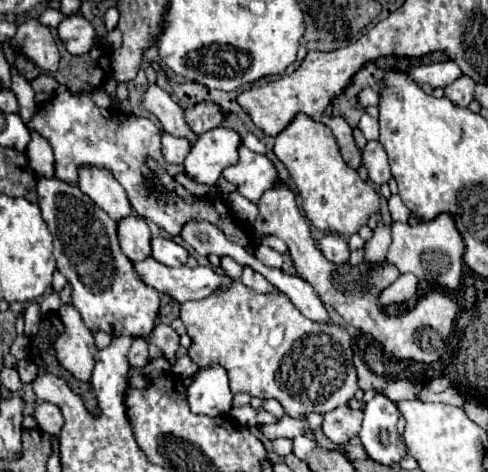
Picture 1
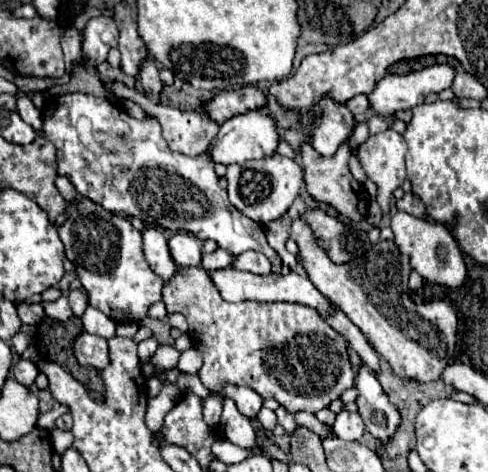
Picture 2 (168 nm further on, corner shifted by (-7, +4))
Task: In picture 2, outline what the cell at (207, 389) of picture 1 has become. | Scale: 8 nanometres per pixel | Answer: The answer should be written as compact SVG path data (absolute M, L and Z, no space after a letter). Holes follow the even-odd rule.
M214 393L212 397L204 399L204 421L210 427L218 427L220 413L222 413L222 395L220 393Z

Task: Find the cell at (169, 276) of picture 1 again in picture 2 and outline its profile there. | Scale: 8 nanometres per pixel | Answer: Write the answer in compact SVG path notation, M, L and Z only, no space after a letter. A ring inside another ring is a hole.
M218 269L210 273L214 285L218 287L220 295L226 301L238 303L238 301L246 301L246 299L254 299L254 301L290 301L290 303L300 303L300 305L308 305L312 309L316 309L322 317L324 315L332 315L332 311L336 311L336 307L330 303L328 297L324 297L308 277L302 277L294 271L290 271L290 275L280 275L280 273L270 273L266 277L262 275L252 275L246 271L238 271L238 269Z

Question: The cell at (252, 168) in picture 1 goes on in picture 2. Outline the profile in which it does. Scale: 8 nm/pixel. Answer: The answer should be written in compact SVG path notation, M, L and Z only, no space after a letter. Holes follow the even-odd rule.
M272 155L272 157L260 159L260 161L248 161L246 165L228 165L226 181L228 181L226 191L228 191L228 199L230 199L232 207L236 207L236 209L238 209L242 215L246 215L248 219L252 219L252 221L256 221L256 223L260 223L260 225L266 225L266 223L282 217L282 215L288 211L288 207L292 205L292 201L296 199L296 195L298 195L298 191L300 191L300 187L302 187L304 173L302 173L302 167L300 167L296 161L292 161L292 159L288 159L288 157L282 157L282 155ZM244 169L266 171L266 173L270 175L270 179L272 179L272 191L270 191L270 195L268 195L262 203L246 203L246 201L240 197L240 193L238 193L238 183L240 183L240 175L242 175Z

